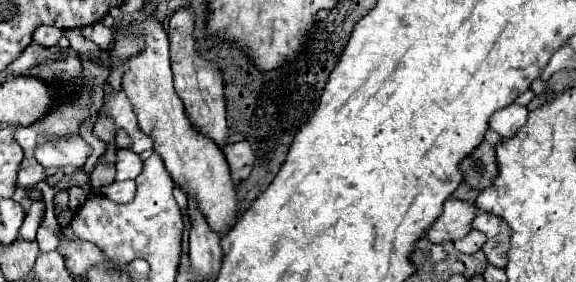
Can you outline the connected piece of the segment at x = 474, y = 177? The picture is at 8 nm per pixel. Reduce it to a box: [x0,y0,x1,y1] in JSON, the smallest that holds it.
[461,130,501,190]

